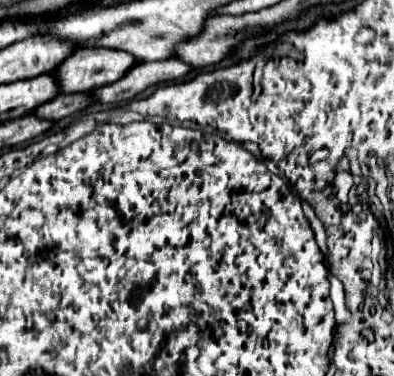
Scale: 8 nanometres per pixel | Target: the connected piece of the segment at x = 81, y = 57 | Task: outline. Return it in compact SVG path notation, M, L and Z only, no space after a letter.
M78 48L54 74L62 78L62 92L88 92L120 80L138 60L114 48Z

